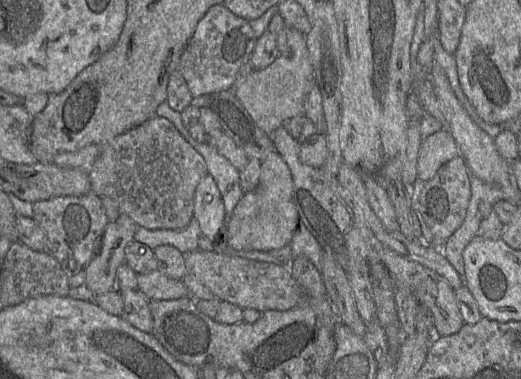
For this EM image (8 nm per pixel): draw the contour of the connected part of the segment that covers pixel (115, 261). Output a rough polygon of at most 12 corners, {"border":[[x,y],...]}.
{"border":[[108,221],[99,252],[85,267],[94,295],[116,291],[116,271],[136,226]]}

